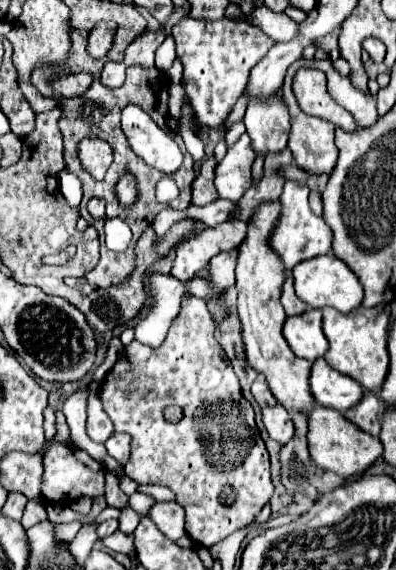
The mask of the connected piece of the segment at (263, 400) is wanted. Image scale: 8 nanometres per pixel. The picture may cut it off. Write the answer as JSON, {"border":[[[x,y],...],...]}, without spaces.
{"border":[[[257,376],[257,380],[253,382],[251,392],[253,392],[253,398],[257,400],[257,404],[259,404],[261,408],[265,408],[265,406],[275,406],[275,404],[277,404],[277,398],[271,394],[271,390],[269,390],[269,386],[267,386],[267,382],[265,382],[263,376]]]}

